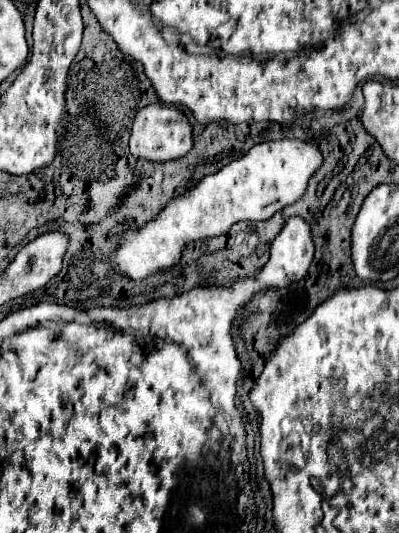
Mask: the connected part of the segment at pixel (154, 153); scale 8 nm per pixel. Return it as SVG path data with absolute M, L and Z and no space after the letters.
M155 103L155 105L147 105L137 113L131 129L131 139L129 139L129 151L135 159L147 159L159 163L173 161L183 157L191 149L191 145L193 145L191 125L187 123L187 117L179 109L163 103Z

